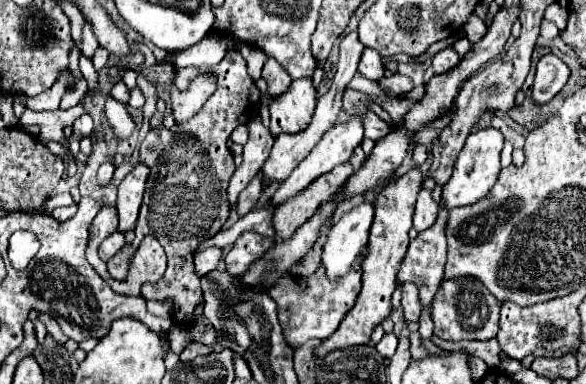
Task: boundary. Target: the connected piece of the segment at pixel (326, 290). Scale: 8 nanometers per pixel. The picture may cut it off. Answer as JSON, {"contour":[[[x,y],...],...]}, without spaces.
{"contour":[[[363,247],[361,257],[355,259],[349,275],[343,275],[341,279],[331,281],[325,275],[325,267],[319,265],[319,269],[307,277],[293,277],[285,273],[271,289],[267,289],[271,299],[277,303],[277,317],[283,329],[283,337],[291,347],[305,345],[311,339],[327,339],[333,331],[337,331],[339,323],[355,305],[355,299],[361,291],[361,261],[365,255],[367,247]]]}

